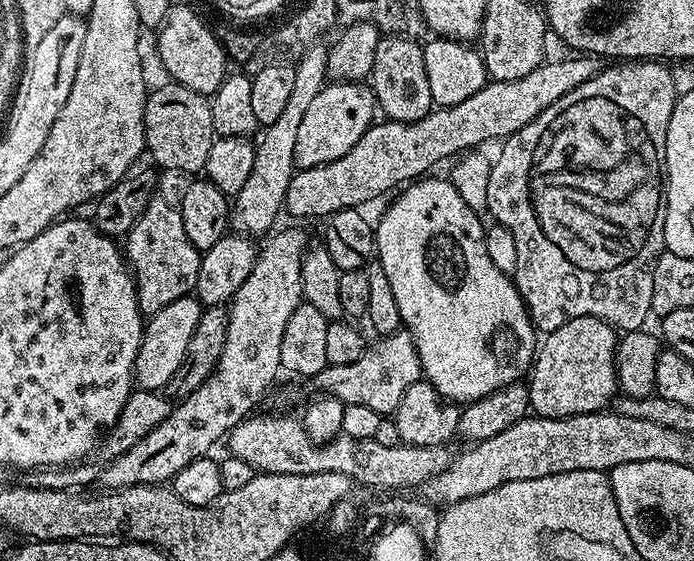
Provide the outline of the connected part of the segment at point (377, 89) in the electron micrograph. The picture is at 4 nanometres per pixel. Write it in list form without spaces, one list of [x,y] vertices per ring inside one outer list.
[[[381,35],[378,50],[374,50],[374,70],[370,77],[370,87],[376,96],[377,109],[390,120],[418,122],[418,118],[426,118],[426,114],[434,107],[430,94],[430,82],[426,79],[424,49],[410,36]]]

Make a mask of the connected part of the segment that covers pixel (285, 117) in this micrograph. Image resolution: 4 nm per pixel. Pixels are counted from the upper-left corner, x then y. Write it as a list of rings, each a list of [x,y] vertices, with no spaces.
[[[323,43],[310,46],[310,50],[294,65],[294,91],[286,101],[282,115],[275,122],[267,124],[255,141],[254,170],[250,170],[250,178],[246,178],[246,183],[234,197],[230,208],[230,224],[237,233],[247,234],[252,238],[263,237],[273,231],[272,223],[279,218],[280,212],[282,216],[290,178],[298,170],[294,158],[294,141],[300,123],[308,107],[314,103],[314,97],[324,89],[328,79],[328,48]]]

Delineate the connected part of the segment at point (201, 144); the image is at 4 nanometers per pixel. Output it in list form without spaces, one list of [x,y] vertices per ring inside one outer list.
[[[167,82],[160,89],[149,91],[148,100],[144,103],[144,143],[147,155],[152,155],[156,164],[169,168],[172,172],[203,173],[206,158],[210,154],[210,146],[214,139],[212,119],[210,118],[211,103],[205,97],[199,96],[194,90],[175,82]]]

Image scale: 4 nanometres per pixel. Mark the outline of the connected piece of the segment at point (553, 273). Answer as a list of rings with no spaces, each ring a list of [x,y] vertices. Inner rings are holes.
[[[641,58],[638,60],[628,60],[627,62],[616,62],[613,64],[616,64],[613,68],[608,68],[608,66],[601,67],[600,71],[597,72],[595,76],[592,76],[586,82],[582,82],[582,86],[578,86],[574,90],[570,90],[570,94],[558,98],[558,102],[554,102],[549,106],[541,116],[535,116],[521,132],[512,133],[511,136],[507,137],[507,139],[499,145],[499,148],[501,147],[500,153],[498,153],[497,156],[494,156],[494,159],[492,160],[490,182],[486,189],[486,202],[488,203],[486,212],[487,215],[492,215],[491,219],[495,221],[495,223],[500,224],[506,230],[510,230],[510,234],[514,236],[514,247],[518,250],[518,266],[514,273],[514,283],[520,292],[521,298],[524,299],[524,305],[528,307],[528,316],[532,320],[533,328],[540,334],[547,334],[554,330],[558,330],[558,326],[562,326],[574,318],[582,318],[583,316],[593,316],[599,320],[604,320],[621,333],[639,332],[647,325],[644,323],[647,322],[648,316],[651,317],[653,315],[652,299],[654,298],[654,266],[656,265],[656,259],[660,257],[661,252],[665,251],[664,202],[666,199],[666,177],[664,174],[664,159],[666,158],[666,130],[670,126],[670,114],[674,114],[674,106],[676,105],[678,97],[674,90],[672,69],[667,63],[661,62],[656,58]]]

